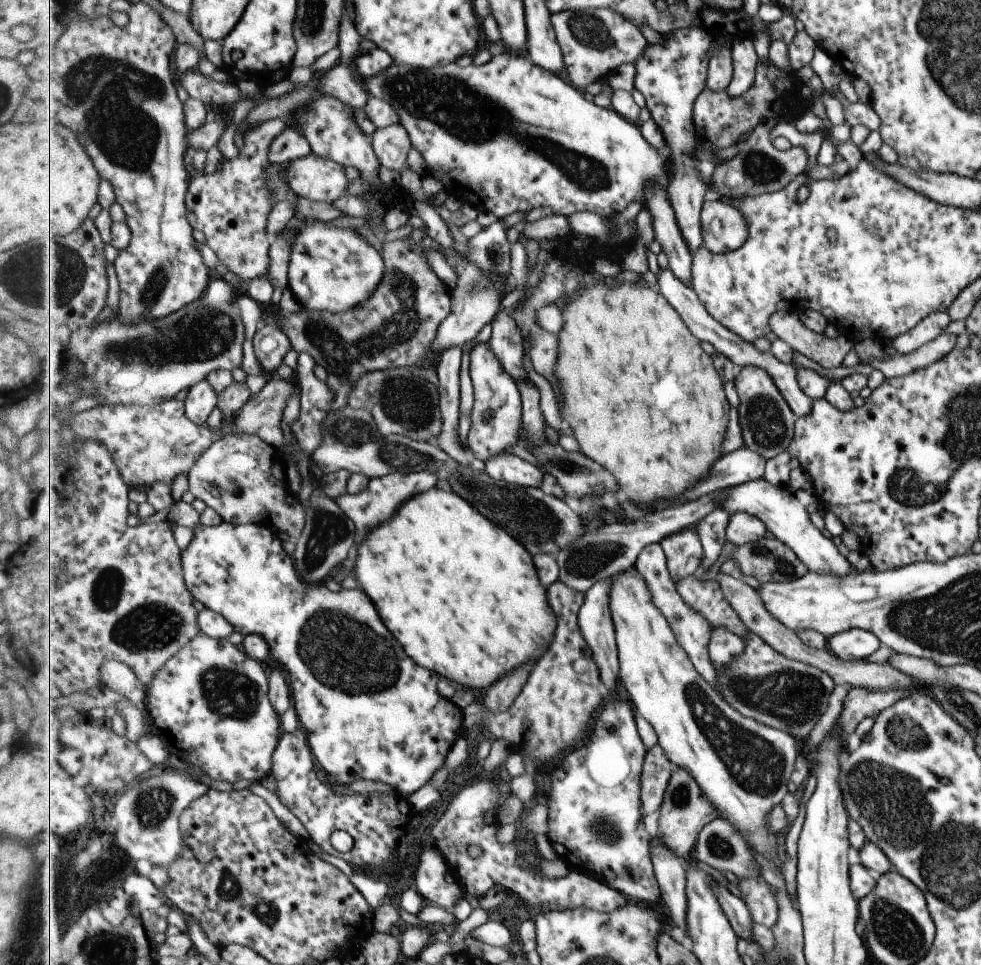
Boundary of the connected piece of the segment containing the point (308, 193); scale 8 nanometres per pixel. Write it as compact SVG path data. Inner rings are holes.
M312 152L287 163L281 176L293 194L334 203L339 197L347 196L350 181L343 167L333 159Z

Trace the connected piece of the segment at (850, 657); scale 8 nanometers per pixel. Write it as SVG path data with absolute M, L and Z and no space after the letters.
M851 629L826 639L826 650L844 661L865 660L880 647L880 642L863 629Z

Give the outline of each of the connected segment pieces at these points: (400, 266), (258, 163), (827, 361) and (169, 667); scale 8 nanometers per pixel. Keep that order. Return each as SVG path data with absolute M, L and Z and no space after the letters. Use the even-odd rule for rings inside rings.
M406 237L389 243L382 242L381 250L386 262L386 273L373 296L354 309L341 314L303 309L289 317L283 317L281 314L275 316L277 324L290 336L292 348L300 353L308 352L317 364L327 369L329 379L326 383L336 394L333 403L335 409L348 406L351 389L355 388L363 375L375 371L394 367L415 369L422 364L422 369L417 372L437 386L440 383L437 369L439 356L434 353L432 344L437 338L441 323L451 314L453 298L449 286L430 267L422 248L409 246Z
M271 119L246 129L244 146L237 158L223 157L219 170L193 177L190 192L186 194L191 226L203 232L207 245L222 264L241 277L242 290L254 278L267 276L269 272L271 238L266 230L274 203L269 200L265 168L271 163L270 146L286 128L283 120Z
M782 306L772 314L770 323L772 332L779 339L827 370L840 366L843 356L853 347L843 335L828 338L823 333L817 334L809 330L787 306Z
M202 630L191 641L187 643L185 648L182 648L167 664L157 673L153 684L147 690L147 714L151 718L152 732L155 736L161 737L167 749L171 754L178 755L188 765L193 765L204 771L210 778L215 780L225 780L231 784L237 780L252 780L262 782L269 778L272 774L272 766L274 764L274 752L278 748L279 738L281 736L281 716L274 707L274 703L269 700L269 678L261 666L261 662L257 662L251 655L248 655L245 650L235 646L228 639L214 639L207 636Z

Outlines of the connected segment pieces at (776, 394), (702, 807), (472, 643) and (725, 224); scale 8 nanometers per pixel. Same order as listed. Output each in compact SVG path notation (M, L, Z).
M746 366L741 368L735 382L740 396L737 409L740 413L745 448L759 453L767 460L789 450L800 416L789 406L774 378L761 367Z
M675 767L658 819L657 837L664 845L671 847L680 857L694 855L702 830L719 816L716 806L704 794L695 777L684 768Z
M437 487L427 492L418 494L409 499L397 514L386 523L374 528L368 536L367 542L357 546L357 558L355 562L355 574L359 588L365 588L369 598L379 606L379 614L383 622L387 622L387 628L403 642L403 648L411 658L421 666L429 670L435 670L452 685L463 685L469 689L491 689L492 686L509 673L527 665L529 660L538 660L549 650L554 641L558 629L558 616L553 613L547 600L547 587L542 585L538 575L538 567L534 563L534 557L518 539L513 538L503 527L484 517L479 511L470 505L463 497L457 496L453 491L441 490Z
M725 199L706 201L702 210L702 229L705 251L716 255L734 253L750 235L745 215Z

